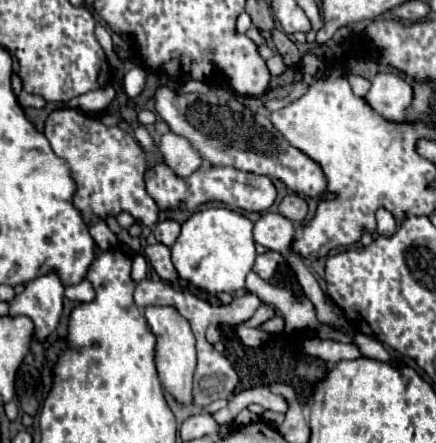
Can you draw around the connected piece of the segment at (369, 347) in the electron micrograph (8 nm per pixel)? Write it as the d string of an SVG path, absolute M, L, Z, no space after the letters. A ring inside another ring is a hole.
M353 331L353 345L357 345L357 349L359 349L365 357L393 363L391 355L385 351L385 347L383 347L379 341L375 341L375 339L371 339L371 337L359 333L359 331Z

